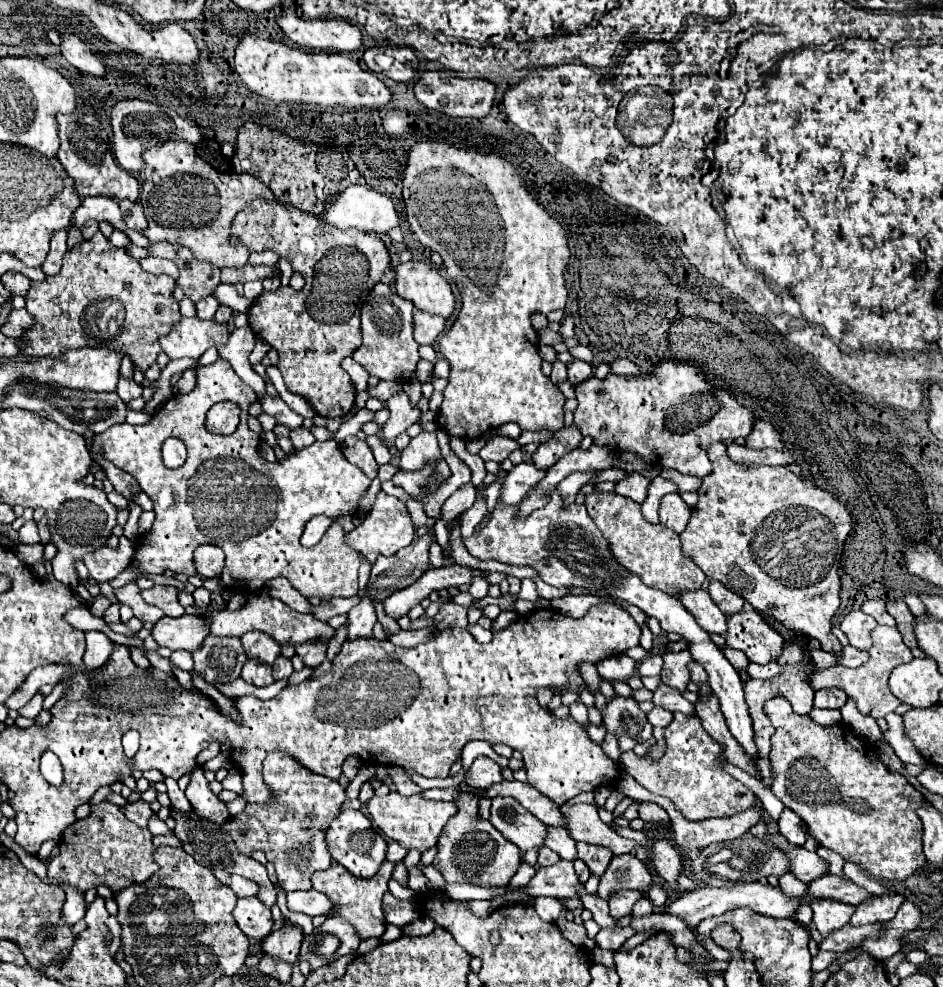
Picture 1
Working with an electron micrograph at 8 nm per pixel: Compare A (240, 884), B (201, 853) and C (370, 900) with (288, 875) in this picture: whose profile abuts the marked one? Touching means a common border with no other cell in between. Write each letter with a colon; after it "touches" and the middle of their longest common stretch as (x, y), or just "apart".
A: apart
B: touches (234, 842)
C: touches (315, 872)

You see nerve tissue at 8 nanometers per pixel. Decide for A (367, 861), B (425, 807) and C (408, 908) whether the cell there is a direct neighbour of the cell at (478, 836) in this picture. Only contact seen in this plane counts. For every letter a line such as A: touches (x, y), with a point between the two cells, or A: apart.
A: apart
B: touches (448, 821)
C: apart

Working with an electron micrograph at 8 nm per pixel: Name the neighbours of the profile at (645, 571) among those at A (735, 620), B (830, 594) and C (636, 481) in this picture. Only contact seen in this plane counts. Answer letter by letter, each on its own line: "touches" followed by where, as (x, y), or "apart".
A: apart
B: touches (691, 557)
C: touches (627, 498)

